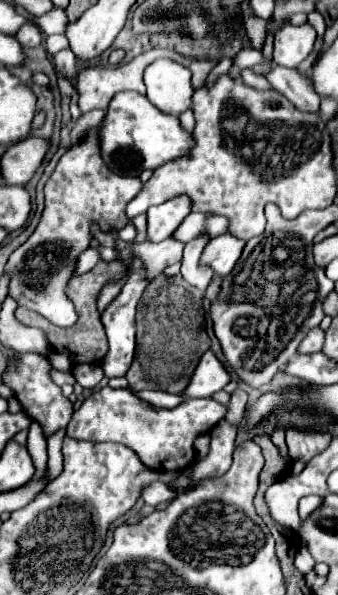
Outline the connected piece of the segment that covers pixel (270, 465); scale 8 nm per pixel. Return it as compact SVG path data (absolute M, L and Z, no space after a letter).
M257 438L255 442L261 446L263 456L265 456L265 466L263 466L261 478L259 478L259 490L265 492L273 482L277 482L289 470L289 464L279 456L271 438Z

